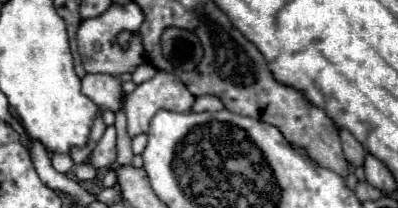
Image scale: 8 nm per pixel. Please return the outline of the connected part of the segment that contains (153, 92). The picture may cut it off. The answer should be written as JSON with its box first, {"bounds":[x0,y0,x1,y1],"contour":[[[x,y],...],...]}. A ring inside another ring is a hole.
{"bounds":[124,71,194,137],"contour":[[[158,71],[150,81],[140,83],[132,93],[124,97],[124,113],[128,117],[130,137],[146,133],[150,119],[160,109],[188,113],[192,103],[194,95],[174,73]]]}

